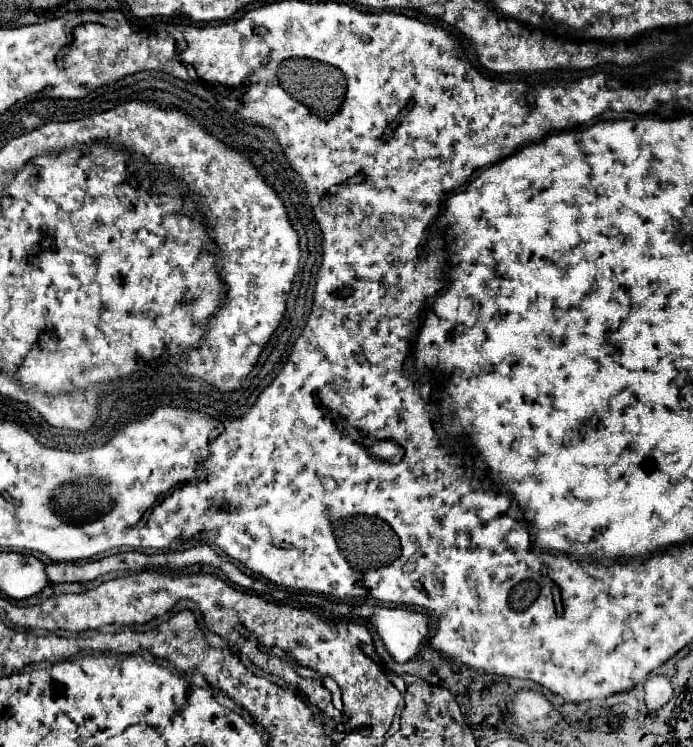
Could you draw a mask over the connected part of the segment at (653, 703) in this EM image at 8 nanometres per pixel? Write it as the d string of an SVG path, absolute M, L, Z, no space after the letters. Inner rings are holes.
M651 676L645 682L645 706L649 712L661 710L673 696L673 688L667 676Z

